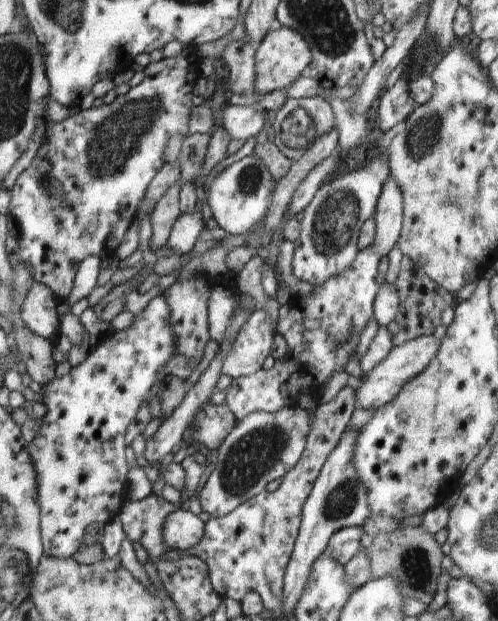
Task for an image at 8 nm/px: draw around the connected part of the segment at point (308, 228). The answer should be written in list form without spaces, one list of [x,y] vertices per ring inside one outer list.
[[[374,145],[361,166],[342,175],[336,174],[322,183],[303,210],[300,233],[293,242],[290,266],[296,278],[317,287],[330,277],[340,276],[353,265],[360,250],[357,240],[362,225],[370,217],[374,218],[383,184],[390,176],[386,149],[381,151]]]

